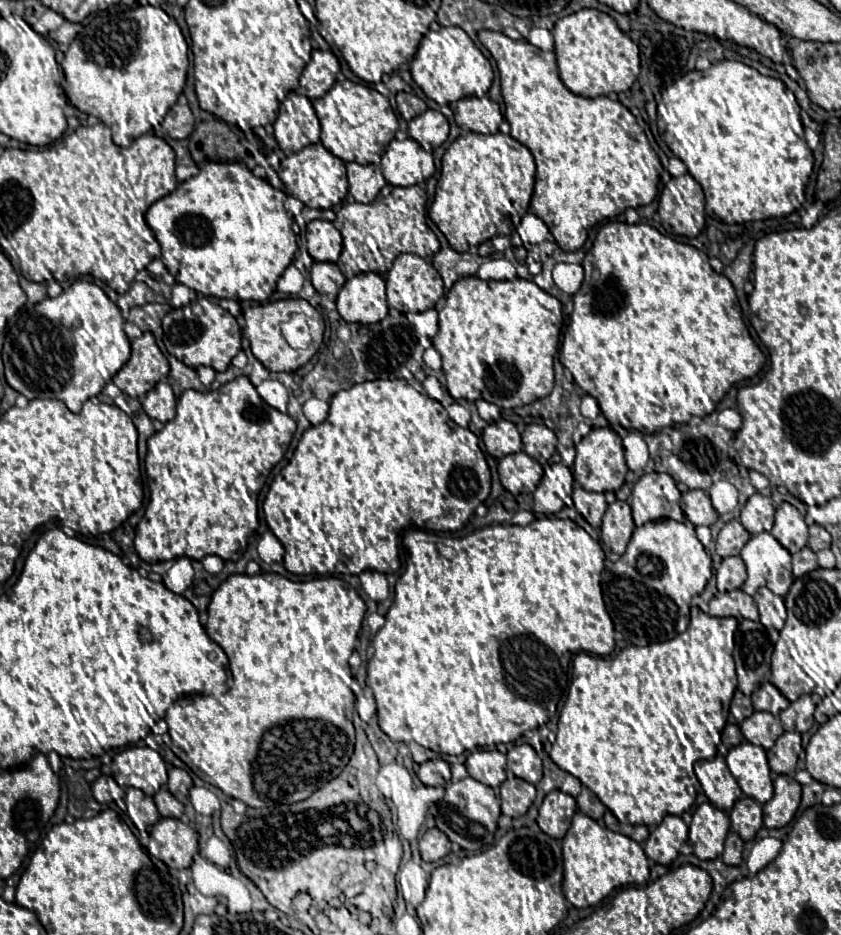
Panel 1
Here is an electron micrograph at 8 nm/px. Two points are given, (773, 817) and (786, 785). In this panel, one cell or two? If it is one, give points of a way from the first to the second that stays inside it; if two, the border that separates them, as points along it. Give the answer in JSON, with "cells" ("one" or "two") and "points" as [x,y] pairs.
{"cells":"one","points":[[779,801]]}

